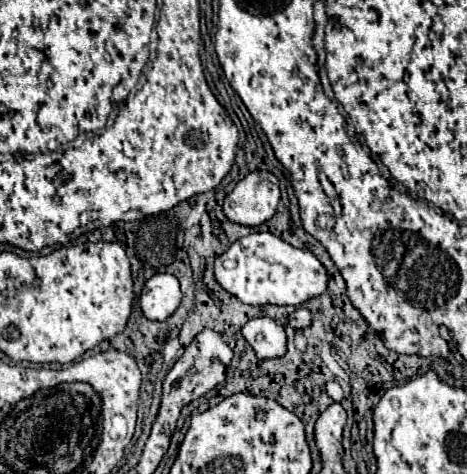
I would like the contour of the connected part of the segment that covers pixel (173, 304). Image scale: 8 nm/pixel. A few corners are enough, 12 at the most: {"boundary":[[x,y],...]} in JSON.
{"boundary":[[170,273],[150,277],[140,293],[146,319],[164,321],[182,301]]}

